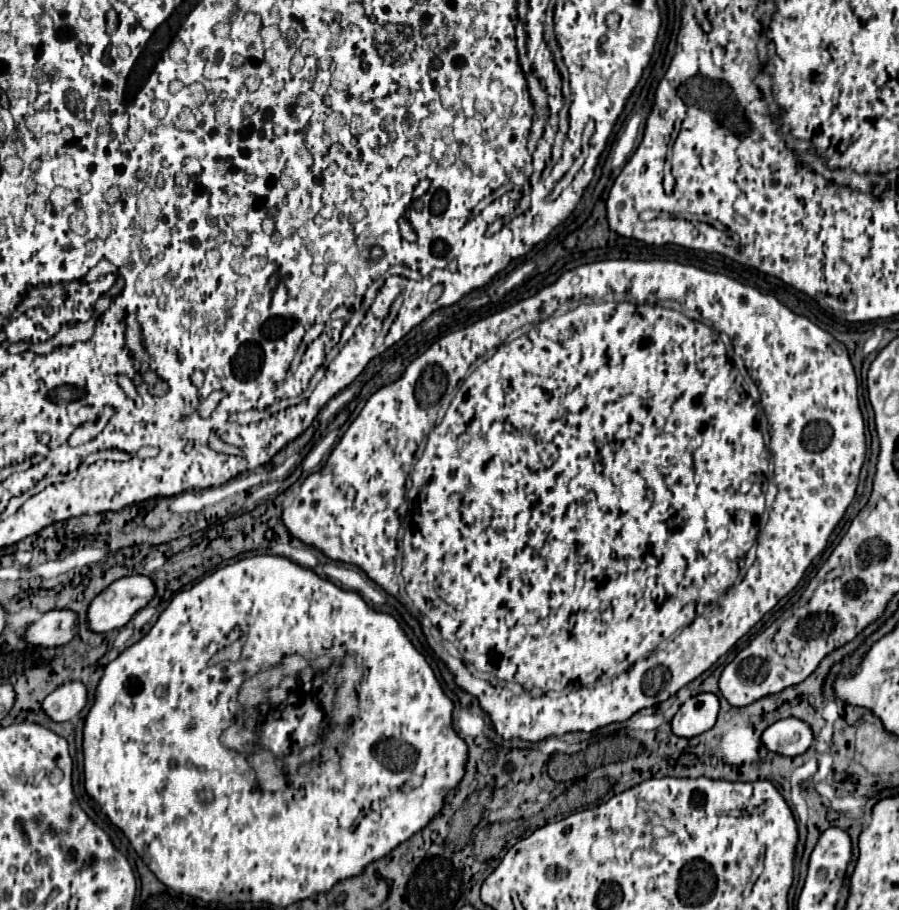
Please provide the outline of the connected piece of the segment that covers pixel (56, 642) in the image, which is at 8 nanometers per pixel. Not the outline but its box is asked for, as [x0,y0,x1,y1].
[23,611,77,647]

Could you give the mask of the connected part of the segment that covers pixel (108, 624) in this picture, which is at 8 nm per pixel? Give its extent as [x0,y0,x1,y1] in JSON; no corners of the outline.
[87,575,155,633]

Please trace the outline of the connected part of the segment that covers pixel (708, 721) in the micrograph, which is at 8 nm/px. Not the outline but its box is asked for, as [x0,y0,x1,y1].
[671,693,719,737]

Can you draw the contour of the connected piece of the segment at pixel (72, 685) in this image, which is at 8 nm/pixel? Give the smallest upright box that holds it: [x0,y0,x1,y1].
[43,681,87,721]

